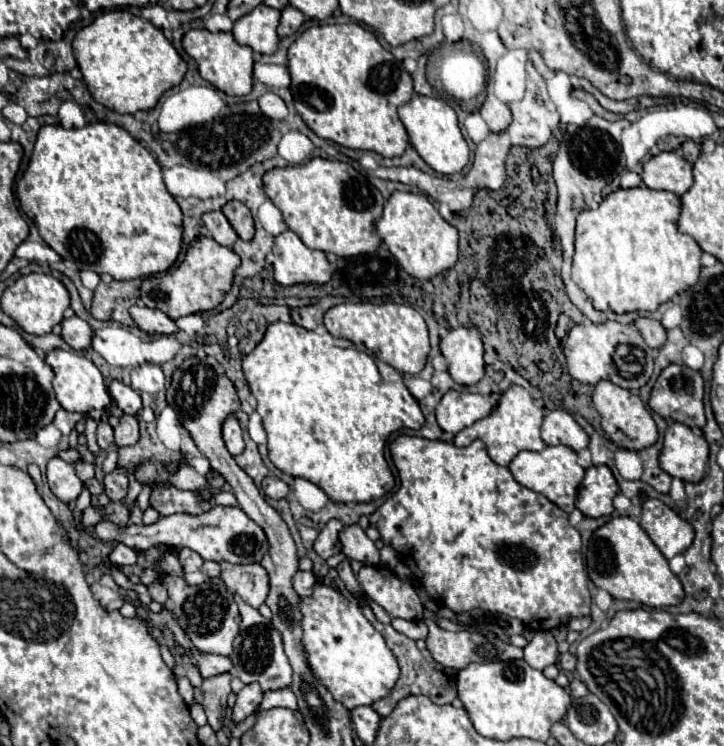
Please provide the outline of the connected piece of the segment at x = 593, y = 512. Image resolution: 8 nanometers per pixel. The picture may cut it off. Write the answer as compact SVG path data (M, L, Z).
M592 466L578 488L576 508L588 518L602 518L614 512L614 496L620 492L618 482L608 466Z

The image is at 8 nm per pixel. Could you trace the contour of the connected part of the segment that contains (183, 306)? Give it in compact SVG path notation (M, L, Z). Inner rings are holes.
M198 236L188 252L186 258L178 268L174 268L168 274L152 276L142 280L140 286L140 298L148 308L158 308L164 314L168 314L172 320L196 312L208 312L214 310L226 296L226 292L234 284L234 272L240 266L240 256L226 246L220 246L214 238Z

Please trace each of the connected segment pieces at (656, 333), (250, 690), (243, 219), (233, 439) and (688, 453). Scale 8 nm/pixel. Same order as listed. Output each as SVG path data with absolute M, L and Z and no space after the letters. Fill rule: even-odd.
M638 318L634 324L636 324L638 332L642 334L644 342L646 342L650 348L658 350L660 346L664 346L666 330L664 330L664 326L662 326L658 320L652 320L652 318Z
M256 682L246 684L238 696L236 696L236 706L232 708L232 720L240 722L244 718L248 718L260 704L260 698L264 696L264 692L260 690L260 686L256 686Z
M236 200L228 202L222 208L222 212L224 212L224 216L228 218L228 222L232 224L232 228L236 230L236 234L242 240L250 242L254 238L254 218L252 218L250 210L242 202L236 202Z
M228 416L224 426L222 426L222 436L226 442L226 448L232 456L238 456L244 452L244 436L242 436L242 428L238 424L238 420L234 416Z
M672 422L664 434L660 468L682 482L700 482L708 468L708 442L704 436L694 434L688 426Z

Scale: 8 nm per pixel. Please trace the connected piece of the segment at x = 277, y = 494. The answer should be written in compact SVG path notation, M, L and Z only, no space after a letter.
M266 476L264 482L262 482L262 490L264 490L264 494L266 494L268 498L280 500L280 498L286 498L286 494L288 494L290 488L288 488L288 484L282 482L280 478L276 478L276 476Z

